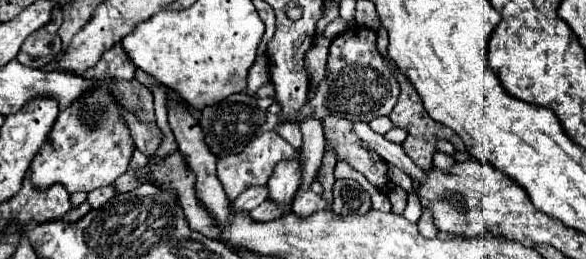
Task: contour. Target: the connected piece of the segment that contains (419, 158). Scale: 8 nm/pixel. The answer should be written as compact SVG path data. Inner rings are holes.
M384 57L384 61L386 61L386 65L390 67L392 75L398 79L400 89L402 89L396 107L392 109L392 113L390 113L388 117L392 119L394 127L402 127L402 129L408 131L408 137L406 137L406 141L402 143L402 149L406 151L406 155L408 155L418 167L422 167L424 171L430 171L430 169L432 169L432 157L434 157L434 153L438 151L438 149L436 149L436 141L438 141L438 139L446 139L446 141L450 141L450 143L454 145L456 151L466 151L466 145L462 143L462 139L460 139L452 129L448 129L446 125L436 123L436 121L426 113L426 109L422 107L422 99L420 99L418 93L414 91L412 83L410 83L410 81L408 81L408 79L406 79L406 77L392 65L392 61L390 61L388 57Z

